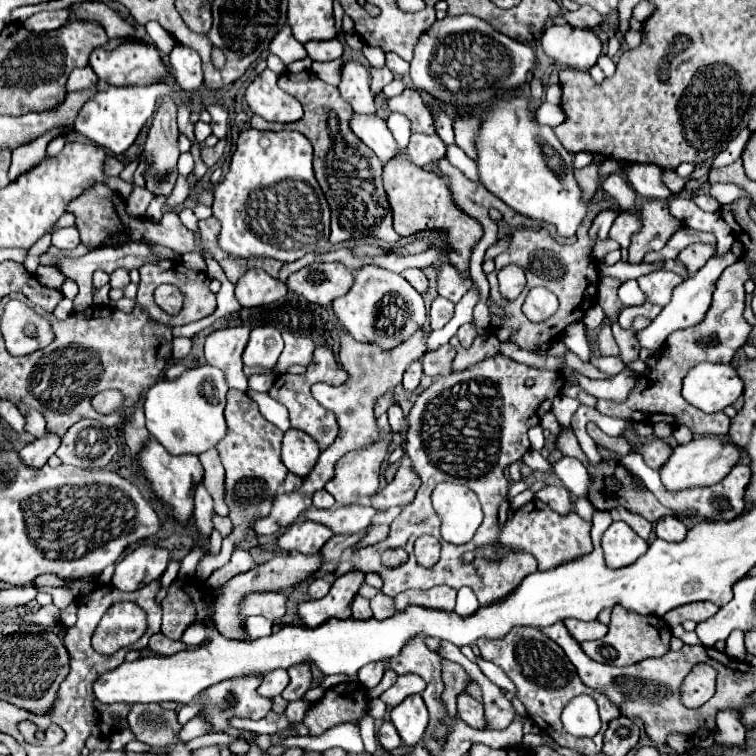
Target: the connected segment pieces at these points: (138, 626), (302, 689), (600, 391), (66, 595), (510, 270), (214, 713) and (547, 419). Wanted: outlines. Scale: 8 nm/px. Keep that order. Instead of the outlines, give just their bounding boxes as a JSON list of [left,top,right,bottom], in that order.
[[93,602,147,654],[281,664,313,702],[577,370,635,400],[35,586,73,610],[499,264,525,300],[203,676,273,732],[541,412,561,436]]

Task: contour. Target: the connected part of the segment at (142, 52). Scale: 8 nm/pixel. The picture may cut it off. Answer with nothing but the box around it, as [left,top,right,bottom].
[89,40,169,86]

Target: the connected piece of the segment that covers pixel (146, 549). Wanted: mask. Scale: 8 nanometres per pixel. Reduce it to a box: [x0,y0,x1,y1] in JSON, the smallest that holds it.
[113,546,169,590]

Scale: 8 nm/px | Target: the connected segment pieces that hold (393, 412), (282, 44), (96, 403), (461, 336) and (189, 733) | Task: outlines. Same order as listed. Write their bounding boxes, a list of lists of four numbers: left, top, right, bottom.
[[387,404,405,432],[269,26,307,64],[93,392,123,414],[457,322,477,348],[181,716,211,740]]

